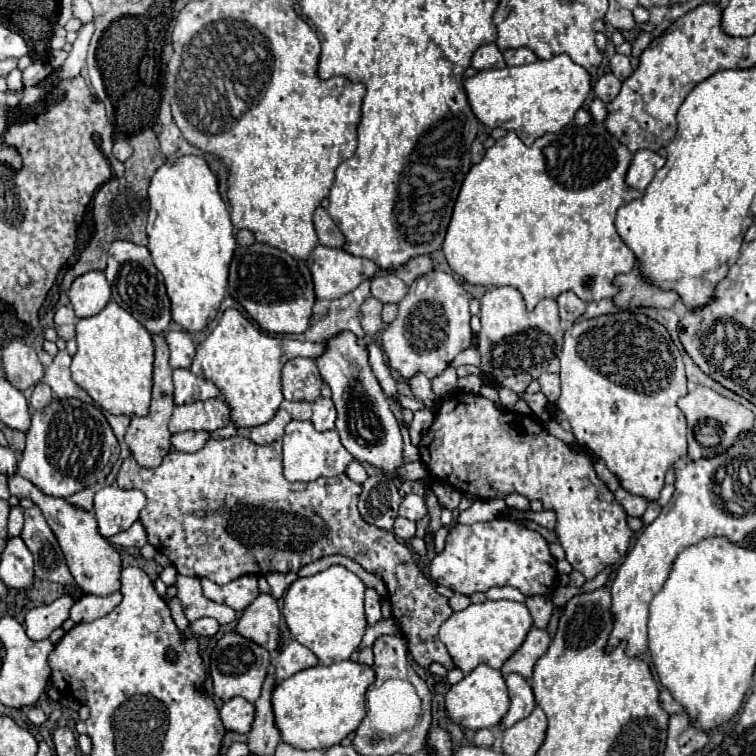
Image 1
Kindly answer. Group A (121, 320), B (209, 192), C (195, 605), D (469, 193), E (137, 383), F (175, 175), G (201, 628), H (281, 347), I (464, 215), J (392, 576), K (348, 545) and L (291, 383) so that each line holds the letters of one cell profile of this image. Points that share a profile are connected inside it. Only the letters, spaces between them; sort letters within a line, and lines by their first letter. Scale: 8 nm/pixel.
A E
B F
C
D I
G
H
J K
L

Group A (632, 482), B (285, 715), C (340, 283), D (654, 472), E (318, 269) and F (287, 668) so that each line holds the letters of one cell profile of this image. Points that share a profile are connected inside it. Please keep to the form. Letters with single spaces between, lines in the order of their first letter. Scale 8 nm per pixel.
A D
B
C E
F

